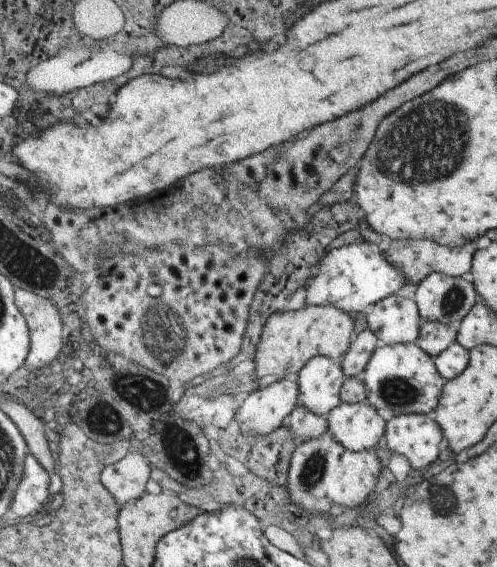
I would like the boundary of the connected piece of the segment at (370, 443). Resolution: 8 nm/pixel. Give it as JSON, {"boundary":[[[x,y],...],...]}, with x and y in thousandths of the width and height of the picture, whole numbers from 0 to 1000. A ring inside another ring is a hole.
{"boundary":[[[688,709],[660,735],[662,758],[710,797],[755,794],[785,746],[744,709]]]}

